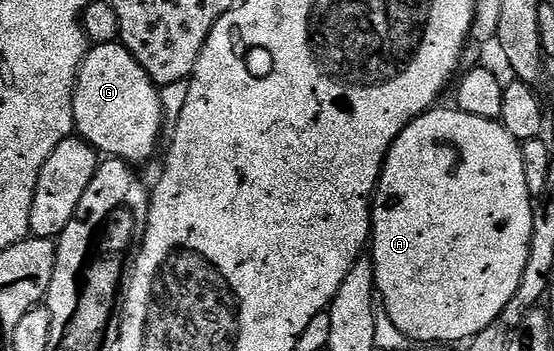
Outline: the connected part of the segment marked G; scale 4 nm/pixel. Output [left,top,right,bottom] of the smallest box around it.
[74,42,164,164]

